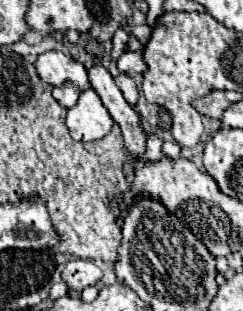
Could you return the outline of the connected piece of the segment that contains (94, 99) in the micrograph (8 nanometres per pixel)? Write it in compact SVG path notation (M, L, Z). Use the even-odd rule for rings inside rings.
M89 87L81 91L75 107L67 111L67 129L75 141L89 143L103 139L113 127L109 111L103 107L99 95Z

